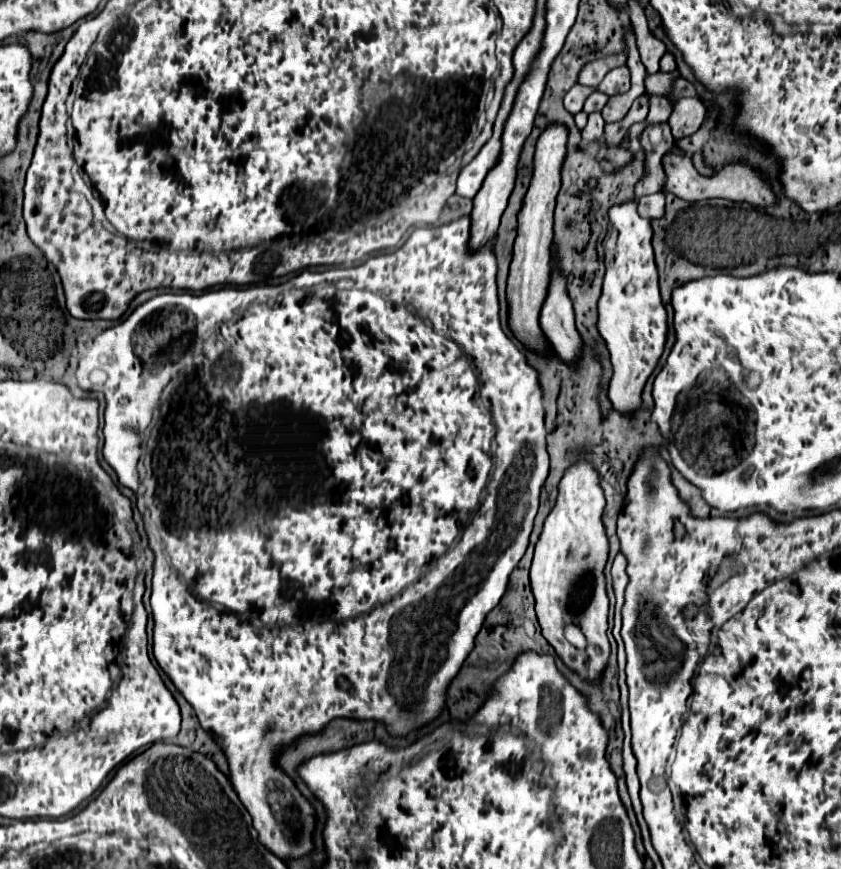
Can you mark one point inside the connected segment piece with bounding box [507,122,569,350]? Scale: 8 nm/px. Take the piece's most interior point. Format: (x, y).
(527, 286)

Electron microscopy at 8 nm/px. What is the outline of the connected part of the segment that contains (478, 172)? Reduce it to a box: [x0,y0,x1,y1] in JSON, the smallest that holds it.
[457,76,519,198]

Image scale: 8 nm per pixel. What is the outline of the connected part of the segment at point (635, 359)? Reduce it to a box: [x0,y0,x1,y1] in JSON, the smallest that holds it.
[597,200,667,412]

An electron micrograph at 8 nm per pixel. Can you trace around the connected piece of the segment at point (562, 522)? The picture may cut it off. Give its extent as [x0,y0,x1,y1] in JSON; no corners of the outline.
[531,458,611,680]

